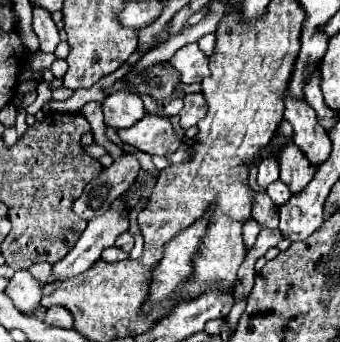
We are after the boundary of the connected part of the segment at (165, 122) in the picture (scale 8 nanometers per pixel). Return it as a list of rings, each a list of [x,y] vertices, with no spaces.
[[[144,116],[132,128],[120,130],[118,136],[136,150],[158,156],[168,156],[182,146],[170,120],[162,116]]]

